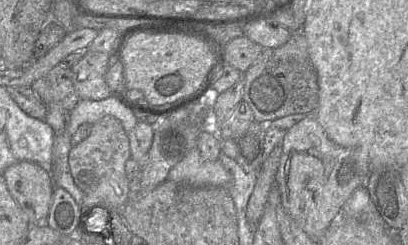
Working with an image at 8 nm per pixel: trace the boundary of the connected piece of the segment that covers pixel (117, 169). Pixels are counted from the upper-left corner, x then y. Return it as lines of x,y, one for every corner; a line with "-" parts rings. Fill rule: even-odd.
107,115
93,124
87,138
71,148
68,163
73,180
84,195
99,198
99,206
119,210
129,199
125,164
130,157
128,133
118,119

